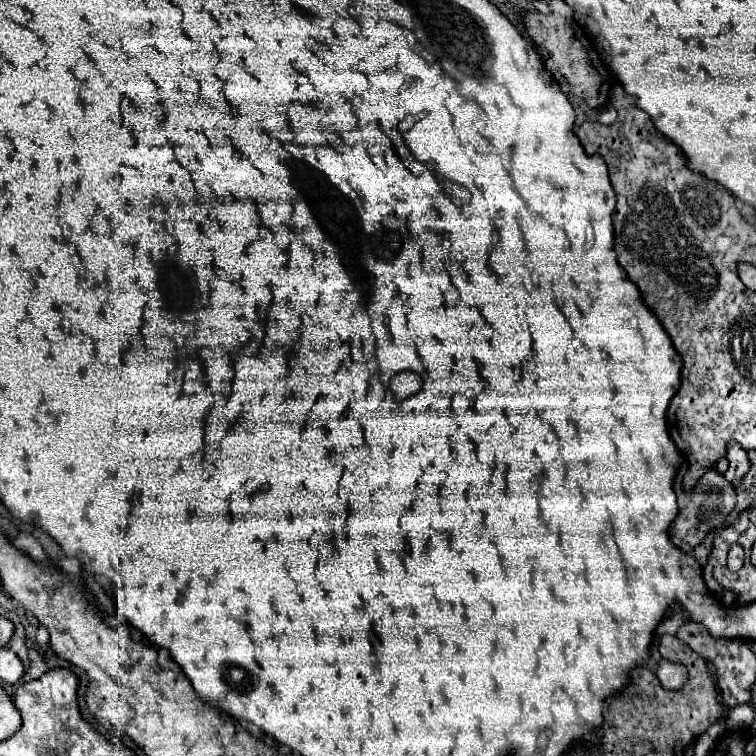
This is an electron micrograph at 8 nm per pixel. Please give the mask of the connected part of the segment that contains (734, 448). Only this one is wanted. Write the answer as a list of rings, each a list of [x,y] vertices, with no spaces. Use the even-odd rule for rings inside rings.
[[[729,442],[729,452],[727,452],[727,460],[729,460],[729,468],[725,472],[725,478],[733,484],[737,484],[749,470],[749,458],[747,452],[737,446],[737,442]]]

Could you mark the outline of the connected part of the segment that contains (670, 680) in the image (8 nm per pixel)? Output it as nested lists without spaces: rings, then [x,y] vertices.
[[[661,660],[659,668],[657,668],[657,678],[659,678],[663,688],[677,690],[683,682],[687,682],[687,670],[681,664],[675,664],[675,662],[669,662],[669,660]]]

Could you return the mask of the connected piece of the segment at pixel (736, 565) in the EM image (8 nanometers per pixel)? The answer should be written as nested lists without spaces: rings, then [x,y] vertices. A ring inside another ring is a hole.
[[[733,544],[729,550],[729,566],[733,566],[733,570],[739,570],[743,566],[743,546],[741,544]]]

